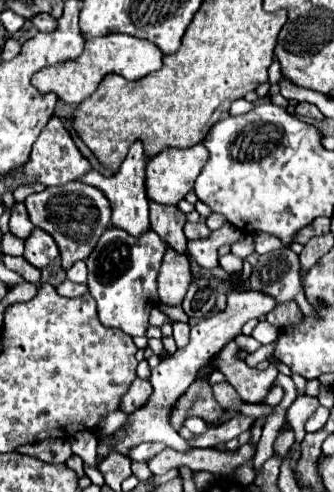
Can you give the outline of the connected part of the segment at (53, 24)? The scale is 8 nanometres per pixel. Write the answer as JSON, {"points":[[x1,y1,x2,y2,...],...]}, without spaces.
{"points":[[37,14,33,20,31,20,41,32,53,32,57,28,57,20,51,16,51,14]]}

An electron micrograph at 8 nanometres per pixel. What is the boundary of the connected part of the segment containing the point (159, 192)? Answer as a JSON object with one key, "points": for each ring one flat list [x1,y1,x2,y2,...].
{"points":[[195,144,191,148,179,150,179,148,167,148,161,154,157,154,155,158,151,158,147,162,145,168,145,186,147,186,147,198,157,202,157,204,165,204,165,206,177,206,187,192,193,190,195,178,199,176,203,162,207,162,207,148,203,144]]}

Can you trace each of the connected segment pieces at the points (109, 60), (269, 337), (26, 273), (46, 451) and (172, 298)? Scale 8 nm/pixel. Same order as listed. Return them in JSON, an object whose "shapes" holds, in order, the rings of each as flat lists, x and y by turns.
{"shapes":[[[107,34,101,38,95,38,91,42,85,42,83,54,77,58,77,62,67,62,67,66,49,66,47,70,41,70,31,78,31,84,41,94,57,94,59,100,65,104,79,104,83,98,91,96,99,82,107,74,119,74,127,80,141,80,149,72,155,72,161,68,163,54,151,46,151,42,143,42,141,38,131,38,129,34]],[[261,320,261,322,257,324,257,328,253,330,253,338,255,338,257,342,261,342,263,346,265,346,265,344,273,344,273,342,277,340,277,336,279,336,279,330,277,330,275,326,271,326,267,320]],[[3,256,3,262,5,262,5,266,7,266,9,270,17,272,25,282,39,284,41,272,39,272,35,266,31,266,25,258,21,258,21,256]],[[43,440,39,444,25,444,19,446,15,452,31,454,45,462,65,462,73,454,67,440]],[[167,248,167,254,163,258,163,266,157,278,157,294,159,302,163,306,181,306,183,294,187,292,187,286,193,282,189,262,185,254,173,254,171,248]]]}

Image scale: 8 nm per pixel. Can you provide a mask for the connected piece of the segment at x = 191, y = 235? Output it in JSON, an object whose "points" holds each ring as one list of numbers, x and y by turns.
{"points":[[201,220,201,222,197,222,197,224,191,224,191,222,187,222,185,224,187,226,187,238,189,240,197,240,197,238,207,238,209,234,211,234,211,230,207,228,207,224]]}

